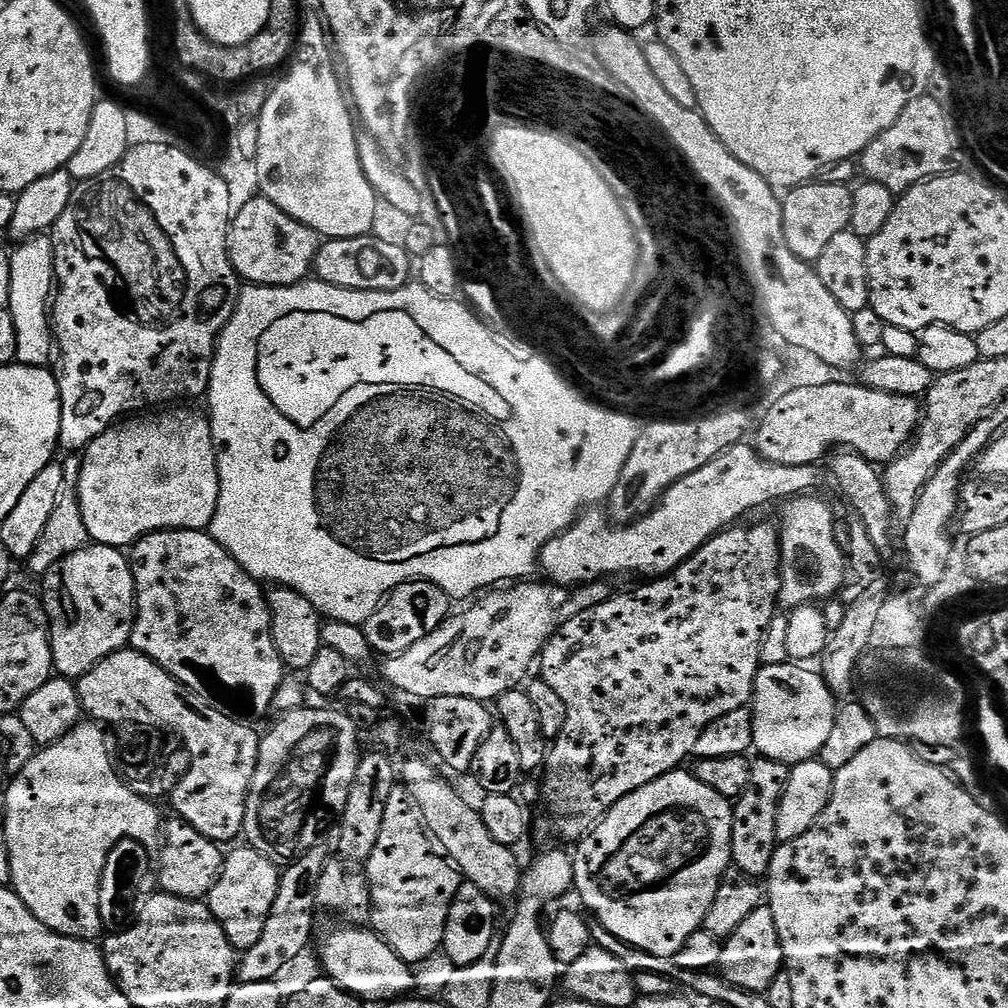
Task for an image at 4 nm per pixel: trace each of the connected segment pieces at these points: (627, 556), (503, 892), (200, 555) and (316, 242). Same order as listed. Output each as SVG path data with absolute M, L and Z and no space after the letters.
M748 442L735 444L706 466L686 474L664 491L653 508L627 526L613 526L600 510L588 510L564 532L558 533L542 551L539 567L549 581L562 588L592 584L595 580L637 572L640 578L668 575L717 532L735 525L739 516L768 504L771 500L787 502L801 494L811 493L820 484L821 469L814 464L782 466L760 459Z
M408 760L404 768L402 764L402 784L420 808L424 827L428 829L433 841L442 849L443 855L458 869L461 877L467 883L478 886L478 890L482 890L497 902L508 899L511 901L520 891L522 864L516 861L516 856L512 853L515 851L509 845L494 842L494 838L490 838L490 830L486 830L486 822L482 822L479 811L475 807L471 808L424 760Z
M165 530L152 532L136 541L130 552L130 563L136 573L136 625L132 628L131 647L146 654L158 666L162 666L179 684L184 684L196 696L201 696L211 708L217 708L222 714L233 716L235 720L257 722L264 715L272 712L274 690L278 690L281 680L286 675L284 661L274 646L272 637L272 615L268 609L268 597L265 589L242 567L217 540L204 530Z
M259 194L233 215L228 230L228 257L241 281L252 286L289 288L309 279L321 243L313 228L298 222Z

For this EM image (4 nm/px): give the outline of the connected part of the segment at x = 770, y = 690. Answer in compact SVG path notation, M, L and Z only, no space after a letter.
M796 662L787 664L765 664L756 674L754 690L750 707L752 709L752 721L754 722L754 738L752 739L755 751L763 759L777 760L786 765L801 764L804 760L819 757L822 746L826 743L826 737L834 726L836 709L838 707L837 697L833 696L831 690L826 686L824 677L819 671L812 672L808 666L801 666Z

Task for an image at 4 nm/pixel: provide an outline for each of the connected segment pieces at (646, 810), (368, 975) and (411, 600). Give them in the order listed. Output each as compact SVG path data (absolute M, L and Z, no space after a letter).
M688 770L667 772L665 776L660 776L654 782L634 790L626 798L618 801L601 818L599 824L575 845L572 862L575 895L580 895L581 902L596 915L593 917L602 926L606 926L606 930L610 930L610 934L614 934L614 938L622 938L622 942L626 942L630 947L646 950L650 954L675 958L678 950L682 950L682 942L686 942L686 938L690 938L690 934L694 934L702 927L706 914L710 910L710 902L714 902L714 894L718 890L720 879L724 877L724 873L728 871L732 863L732 855L730 854L732 806L733 801L728 800L714 790L710 790L710 786L698 782L698 778Z
M336 926L332 933L320 944L320 964L324 967L323 975L327 979L350 993L360 997L361 1001L389 1000L404 998L409 995L412 987L417 987L418 976L413 969L381 936L364 926Z
M410 580L400 584L388 593L380 609L362 625L368 645L379 655L381 652L384 658L402 655L414 646L414 642L422 642L422 638L440 628L450 615L448 604L450 597L431 580Z

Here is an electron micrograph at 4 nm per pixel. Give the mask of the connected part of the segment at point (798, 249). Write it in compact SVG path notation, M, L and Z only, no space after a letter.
M809 182L791 189L782 200L782 230L786 234L786 246L798 258L816 261L836 235L849 231L851 205L852 188L847 184Z

